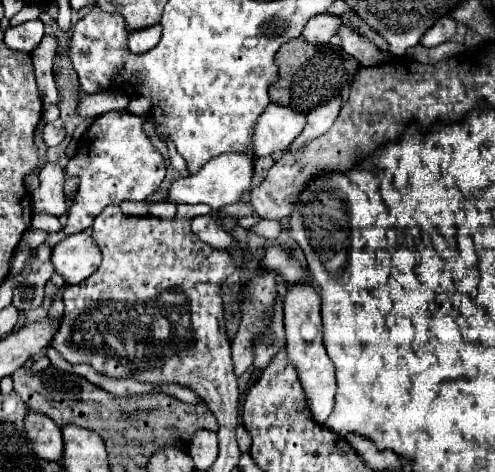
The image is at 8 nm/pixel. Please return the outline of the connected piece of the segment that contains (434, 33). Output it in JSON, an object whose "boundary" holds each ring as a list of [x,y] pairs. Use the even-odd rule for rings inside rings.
{"boundary":[[[444,16],[424,34],[424,40],[420,40],[420,44],[432,48],[432,46],[438,46],[442,42],[452,40],[454,34],[456,34],[456,20],[450,16]]]}

